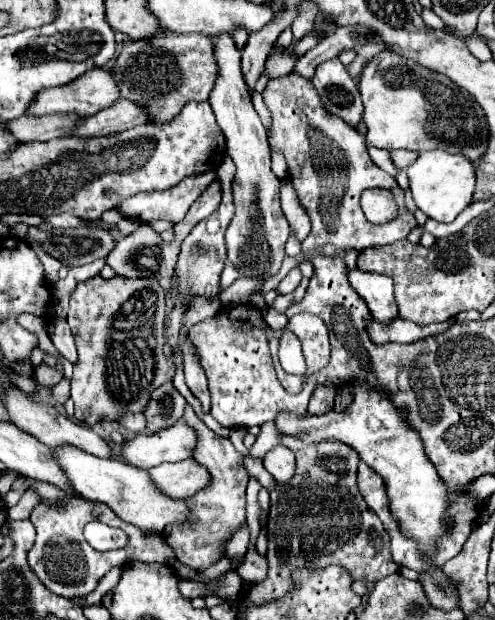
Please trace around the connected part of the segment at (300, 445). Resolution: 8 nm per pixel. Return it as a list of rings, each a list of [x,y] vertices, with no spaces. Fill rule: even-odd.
[[[264,423],[256,443],[250,449],[250,457],[260,457],[274,447],[286,445],[296,455],[296,475],[288,485],[276,487],[270,493],[268,511],[268,577],[248,593],[254,603],[284,597],[292,587],[290,571],[296,565],[312,565],[322,569],[328,565],[344,567],[352,581],[366,581],[366,595],[372,593],[378,579],[396,573],[398,565],[390,559],[390,537],[382,527],[382,521],[368,509],[356,487],[356,469],[360,455],[340,441],[322,441],[310,445],[294,435],[284,435],[274,423]]]

